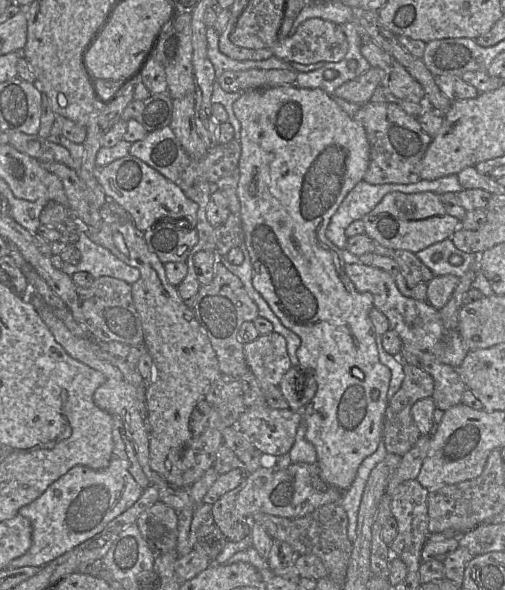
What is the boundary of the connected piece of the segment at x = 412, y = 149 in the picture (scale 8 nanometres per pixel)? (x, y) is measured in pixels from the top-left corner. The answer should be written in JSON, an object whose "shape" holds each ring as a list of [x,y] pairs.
{"shape":[[[368,102],[352,117],[361,124],[370,145],[369,167],[363,180],[369,184],[411,184],[420,178],[420,163],[432,141],[416,117],[407,114],[399,105],[394,103]]]}

